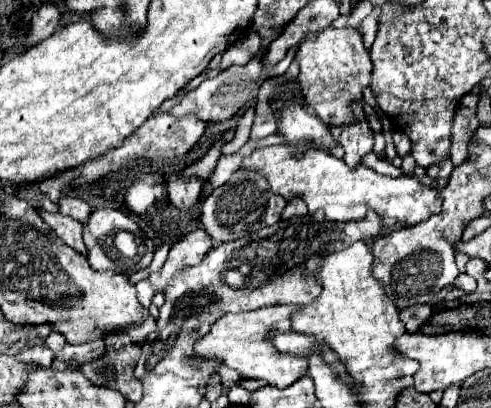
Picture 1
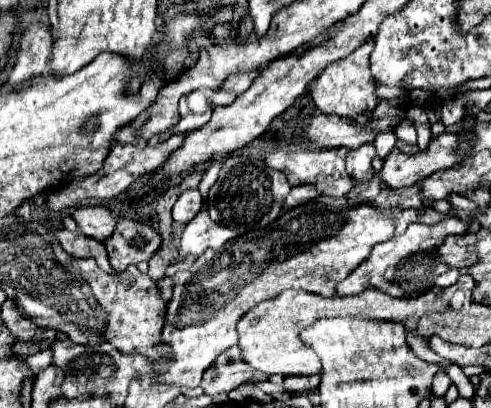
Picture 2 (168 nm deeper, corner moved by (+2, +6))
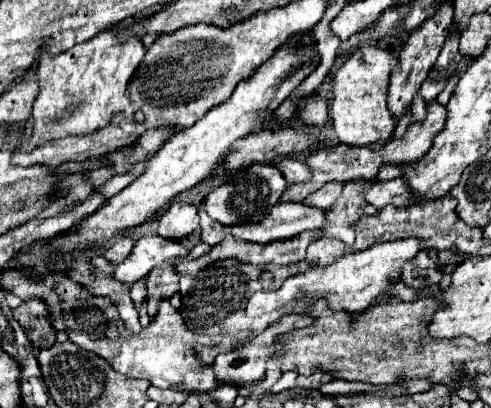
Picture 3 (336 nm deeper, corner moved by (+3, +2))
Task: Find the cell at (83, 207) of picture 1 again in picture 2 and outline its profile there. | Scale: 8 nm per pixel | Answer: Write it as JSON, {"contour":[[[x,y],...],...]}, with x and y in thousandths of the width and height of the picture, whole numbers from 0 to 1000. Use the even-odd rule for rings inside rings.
{"contour":[[[204,500],[155,505],[147,515],[147,534],[155,539],[163,569],[171,569],[175,578],[183,578],[200,593],[216,588],[232,569],[232,554],[236,554],[228,520]]]}

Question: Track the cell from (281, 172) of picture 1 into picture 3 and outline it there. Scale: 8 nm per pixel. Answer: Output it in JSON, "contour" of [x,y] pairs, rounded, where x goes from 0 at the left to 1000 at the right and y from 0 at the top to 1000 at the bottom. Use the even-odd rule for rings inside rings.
{"contour":[[[576,387],[564,397],[564,412],[576,422],[576,431],[585,436],[585,446],[621,446],[633,436],[629,412],[597,387]]]}

